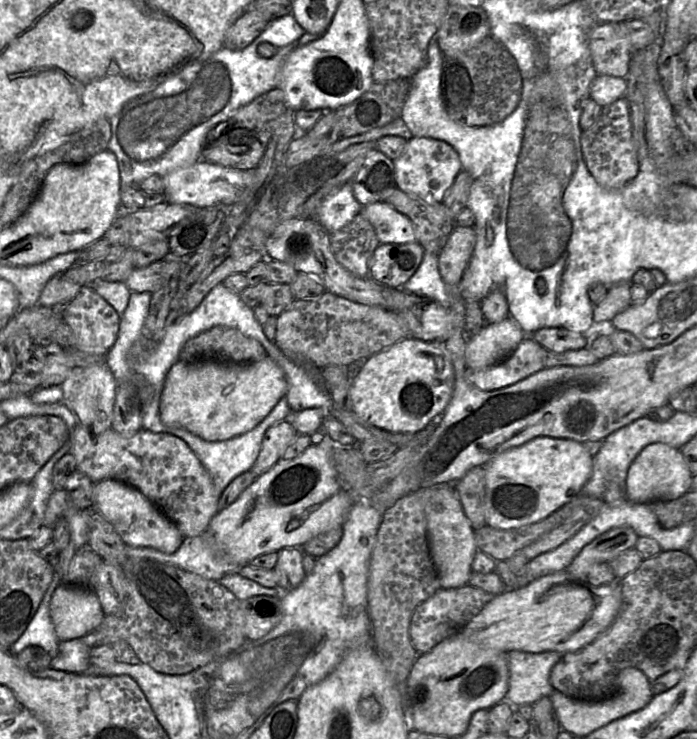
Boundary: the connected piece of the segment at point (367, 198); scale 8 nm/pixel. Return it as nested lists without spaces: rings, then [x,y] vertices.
[[[373,148],[351,180],[351,185],[355,198],[362,206],[385,201],[396,188],[393,161]]]

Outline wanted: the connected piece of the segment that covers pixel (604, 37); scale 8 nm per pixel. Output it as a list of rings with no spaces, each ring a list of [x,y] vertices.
[[[599,22],[589,33],[589,48],[598,74],[626,78],[630,68],[631,47],[622,34],[619,22]]]

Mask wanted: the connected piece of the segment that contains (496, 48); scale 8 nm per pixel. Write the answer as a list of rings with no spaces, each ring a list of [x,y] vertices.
[[[486,36],[476,46],[443,55],[440,95],[448,116],[467,126],[500,122],[517,108],[523,79],[515,57],[493,36]]]

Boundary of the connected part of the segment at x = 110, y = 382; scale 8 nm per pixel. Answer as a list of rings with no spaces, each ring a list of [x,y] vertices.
[[[106,362],[85,369],[74,367],[62,388],[63,402],[74,412],[80,424],[88,427],[94,434],[112,428],[117,380]]]

